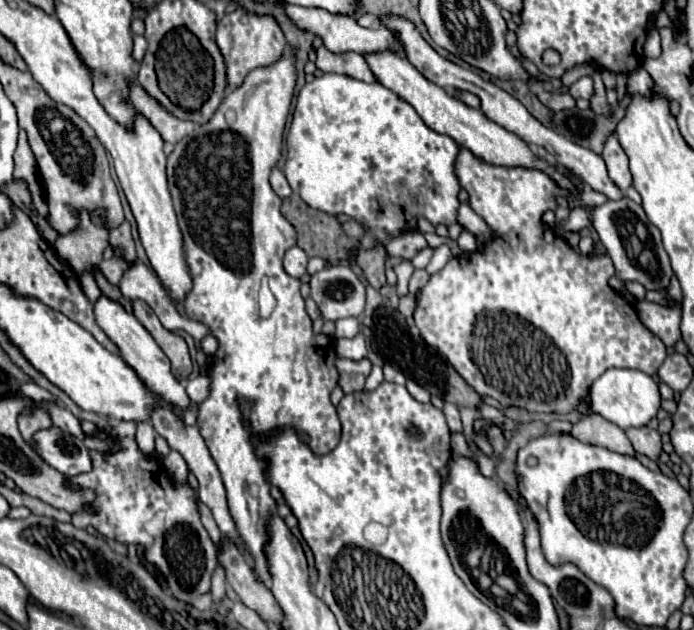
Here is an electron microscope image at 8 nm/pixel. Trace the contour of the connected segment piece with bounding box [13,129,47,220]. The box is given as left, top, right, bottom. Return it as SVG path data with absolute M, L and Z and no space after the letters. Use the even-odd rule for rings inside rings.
M22 129L19 131L17 148L15 148L15 154L13 154L13 162L15 162L13 180L23 180L27 184L27 190L31 192L33 208L37 210L39 216L43 216L47 220L47 202L43 198L43 188L41 188L41 182L39 182L37 166L35 166L35 156L33 156L33 152L29 148L27 134Z

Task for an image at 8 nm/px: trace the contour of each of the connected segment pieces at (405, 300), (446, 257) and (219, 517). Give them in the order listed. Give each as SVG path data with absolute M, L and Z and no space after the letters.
M411 293L405 297L400 298L398 311L404 316L413 316L416 307L416 302L414 299L415 296Z
M439 246L435 252L433 252L433 270L431 272L439 272L449 260L451 260L451 252L449 252L449 246Z
M157 408L157 410L153 412L151 422L153 422L155 430L169 442L169 446L171 446L173 450L177 450L177 452L185 458L189 470L191 470L191 472L195 474L195 478L199 480L199 498L201 498L201 502L207 504L209 510L213 512L213 518L215 518L219 530L221 530L225 536L233 538L233 540L239 544L239 548L243 548L243 546L241 546L241 540L239 540L239 534L237 534L237 530L235 530L235 522L233 522L233 518L231 518L231 514L229 514L229 508L227 508L227 498L225 498L223 480L221 480L221 476L219 476L217 464L215 464L215 460L211 458L209 448L205 446L205 440L201 438L199 430L197 430L195 426L193 426L193 428L191 428L191 426L183 426L181 420L179 420L173 412L169 412L169 410L165 410L165 408Z

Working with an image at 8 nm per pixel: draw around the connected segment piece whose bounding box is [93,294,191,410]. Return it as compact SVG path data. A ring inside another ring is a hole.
M101 294L99 300L95 302L93 310L95 310L95 322L99 324L99 328L119 346L121 358L141 376L141 380L143 380L155 394L163 396L167 402L171 402L171 404L175 404L175 406L187 410L189 404L191 404L191 400L189 400L189 396L187 396L183 384L171 374L169 358L167 358L167 356L163 354L163 350L157 346L157 342L153 340L153 336L143 328L143 324L141 324L135 316L127 314L119 302L115 302L115 300L111 300L111 298L103 296L103 294Z

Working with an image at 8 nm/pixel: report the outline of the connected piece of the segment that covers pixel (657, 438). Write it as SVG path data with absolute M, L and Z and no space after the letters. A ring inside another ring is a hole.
M643 426L643 428L629 428L625 434L631 440L635 452L645 454L651 460L657 460L657 456L661 454L661 434L657 430Z

